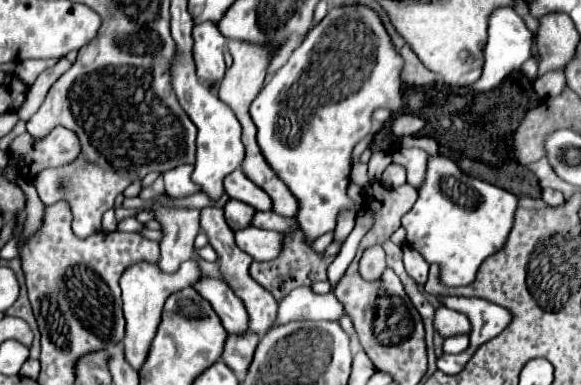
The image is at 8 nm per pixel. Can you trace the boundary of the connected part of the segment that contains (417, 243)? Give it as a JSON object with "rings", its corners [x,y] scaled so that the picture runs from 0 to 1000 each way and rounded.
{"rings":[[[747,403],[737,408],[733,470],[719,486],[713,538],[692,564],[692,590],[699,595],[699,631],[737,683],[757,688],[761,735],[792,745],[809,740],[830,678],[864,647],[888,538],[888,506],[795,449],[775,408]]]}

